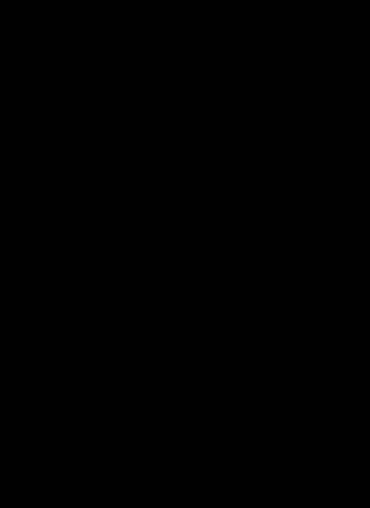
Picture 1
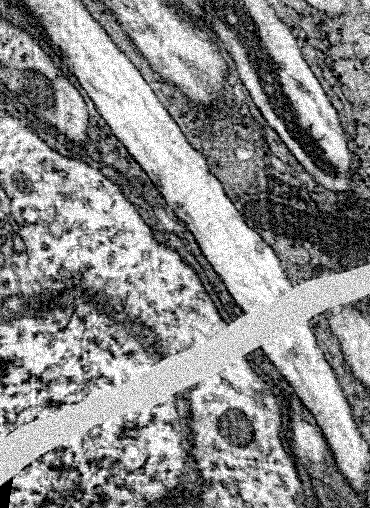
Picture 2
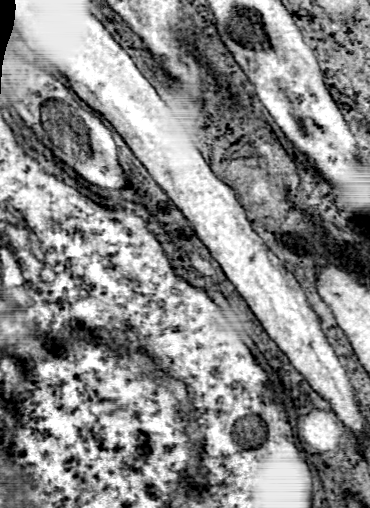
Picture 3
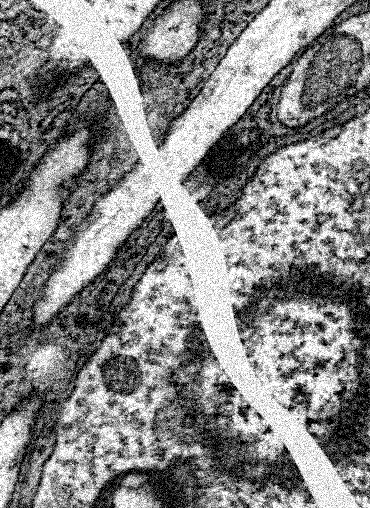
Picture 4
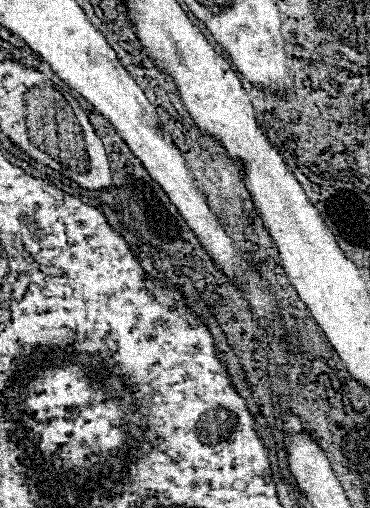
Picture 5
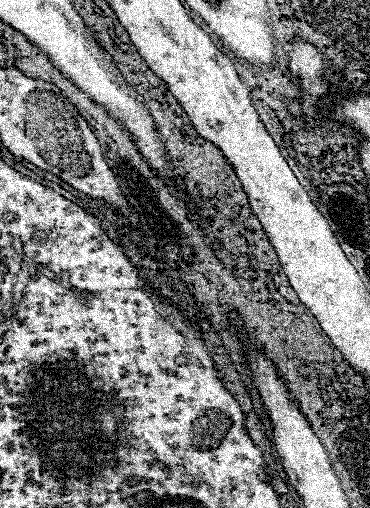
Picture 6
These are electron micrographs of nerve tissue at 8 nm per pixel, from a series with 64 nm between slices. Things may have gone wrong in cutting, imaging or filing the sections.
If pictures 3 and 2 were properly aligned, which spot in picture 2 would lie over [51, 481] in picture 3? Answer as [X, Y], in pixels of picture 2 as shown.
[33, 479]

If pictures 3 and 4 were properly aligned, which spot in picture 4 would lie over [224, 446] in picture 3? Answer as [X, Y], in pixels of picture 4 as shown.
[141, 385]

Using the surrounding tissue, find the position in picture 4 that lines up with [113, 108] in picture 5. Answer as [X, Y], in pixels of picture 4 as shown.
[272, 55]

